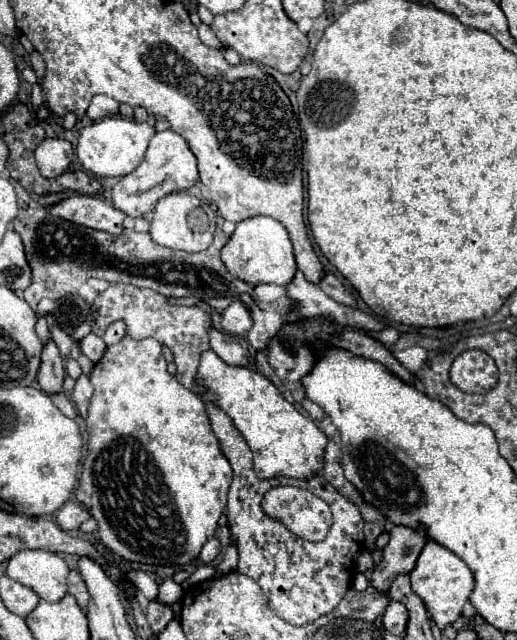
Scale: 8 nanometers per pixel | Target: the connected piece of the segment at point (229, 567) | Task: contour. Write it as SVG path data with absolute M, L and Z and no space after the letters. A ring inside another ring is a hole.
M230 545L222 557L222 561L216 565L216 575L224 575L224 573L230 573L236 569L236 563L238 563L238 551L234 545Z

